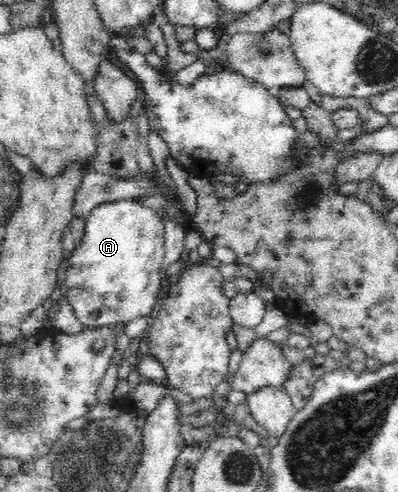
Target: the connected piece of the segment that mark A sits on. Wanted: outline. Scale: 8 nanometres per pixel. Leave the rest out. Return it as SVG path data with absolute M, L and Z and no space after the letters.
M134 198L124 199L114 202L106 202L106 204L100 204L96 210L92 212L92 215L85 220L85 229L79 243L70 251L70 258L68 259L68 266L66 270L66 286L67 295L66 298L69 303L74 307L76 316L85 324L87 328L100 328L103 326L113 326L116 324L126 325L128 322L134 322L134 320L140 320L140 318L146 318L150 323L155 318L154 310L158 306L158 302L165 296L165 277L163 275L165 268L165 226L162 219L158 217L157 210L143 206Z

